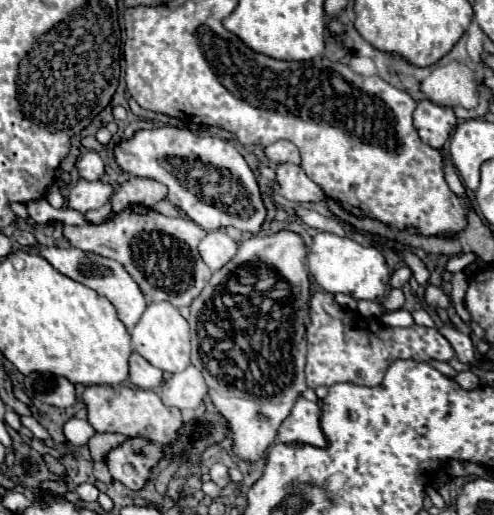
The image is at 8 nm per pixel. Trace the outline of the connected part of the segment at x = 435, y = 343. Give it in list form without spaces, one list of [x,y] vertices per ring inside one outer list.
[[[313,293],[311,325],[307,327],[307,385],[311,389],[333,383],[357,383],[377,387],[387,367],[397,359],[419,363],[451,361],[455,357],[449,341],[435,327],[387,327],[375,317],[363,317],[357,311],[341,307],[331,293]]]

